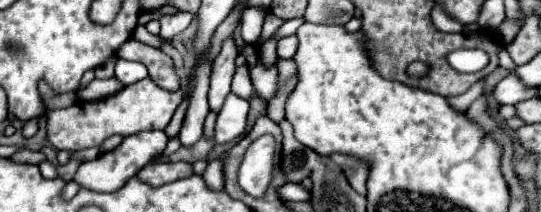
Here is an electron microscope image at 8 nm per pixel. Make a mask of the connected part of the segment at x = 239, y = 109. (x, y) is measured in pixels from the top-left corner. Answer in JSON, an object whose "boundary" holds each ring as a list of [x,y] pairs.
{"boundary":[[[228,94],[224,100],[224,106],[218,112],[216,118],[216,130],[214,130],[214,140],[218,144],[230,142],[244,134],[246,128],[246,116],[248,116],[248,102],[236,94]]]}

